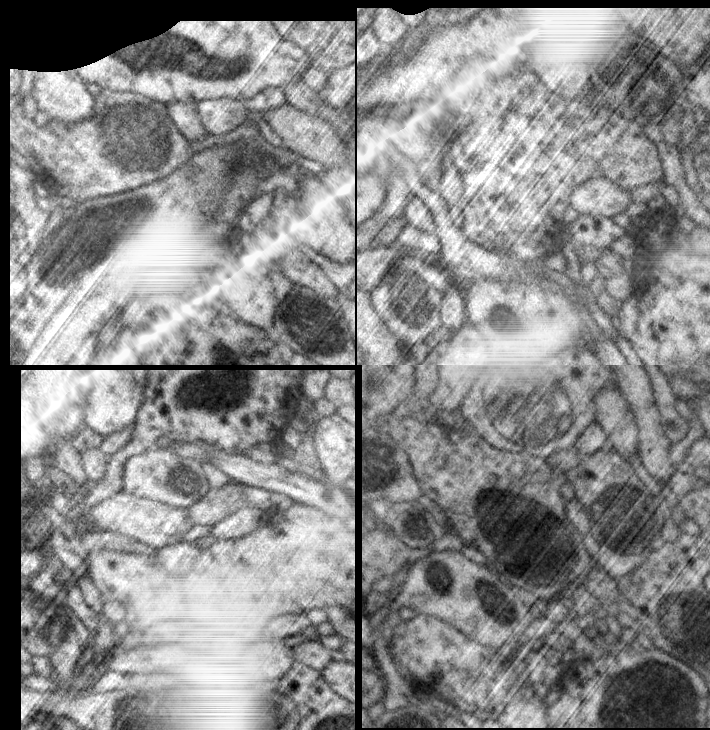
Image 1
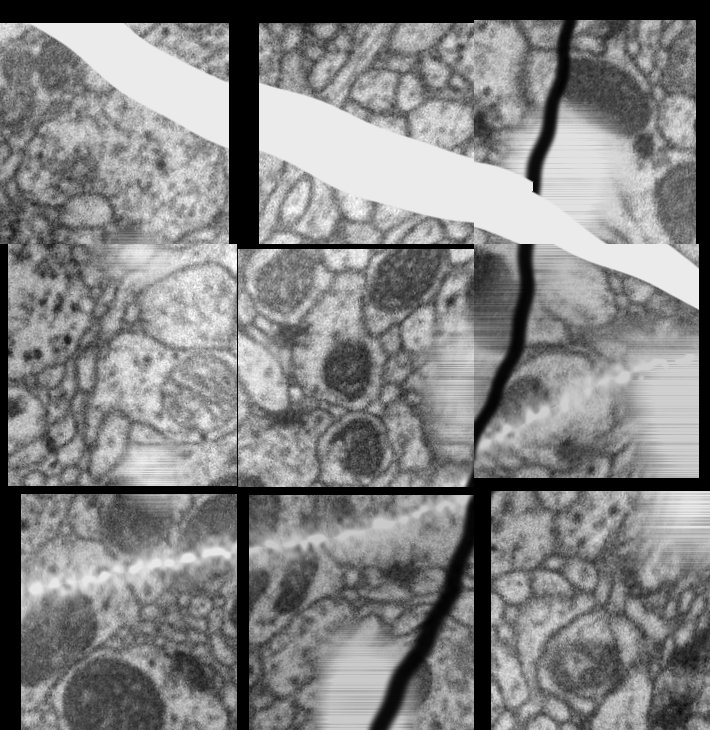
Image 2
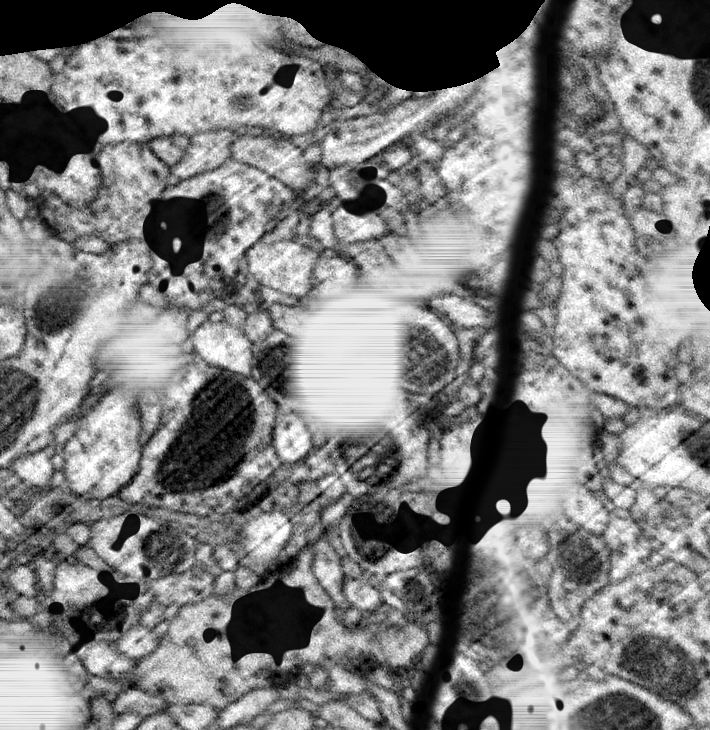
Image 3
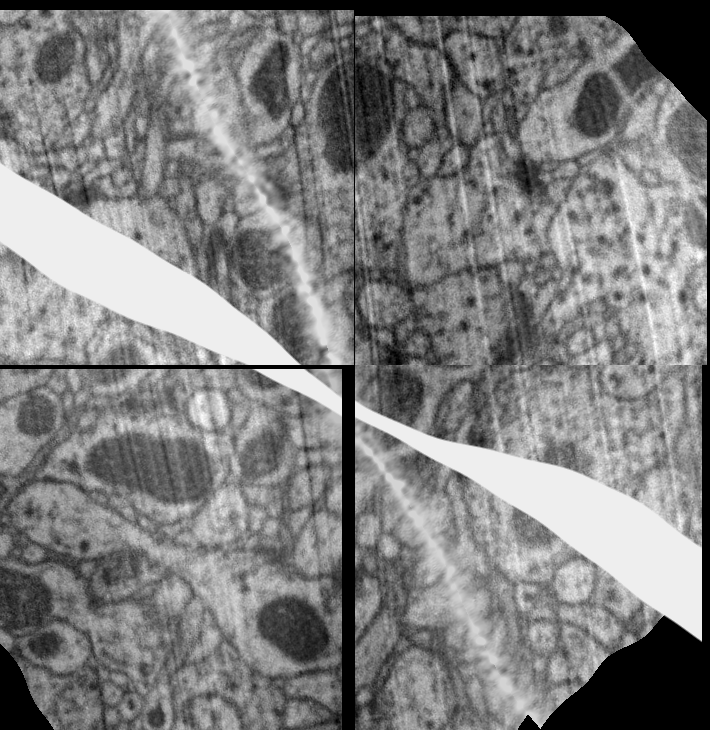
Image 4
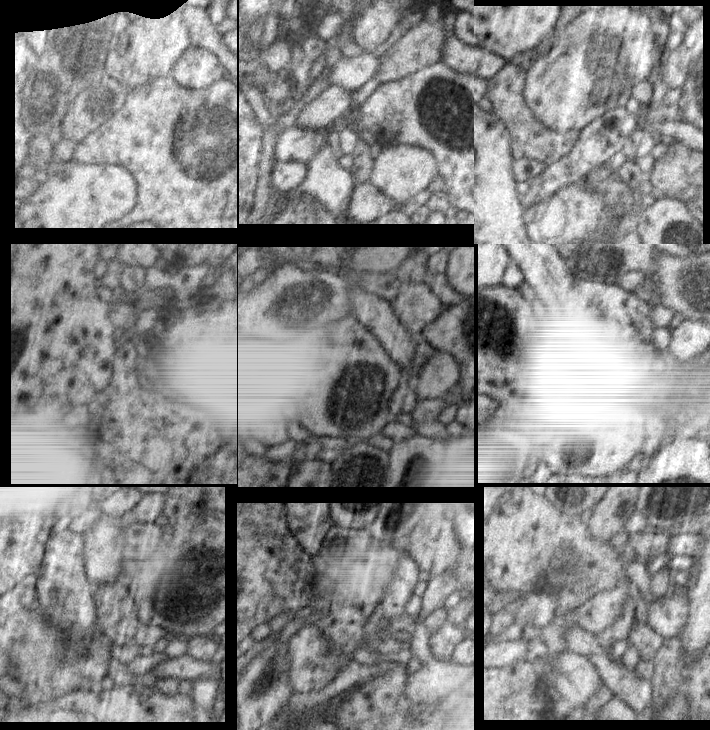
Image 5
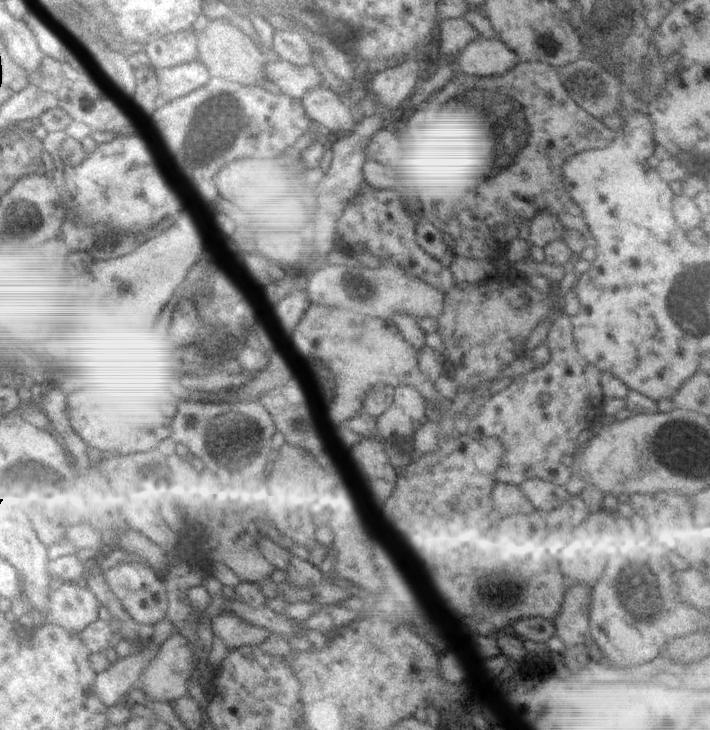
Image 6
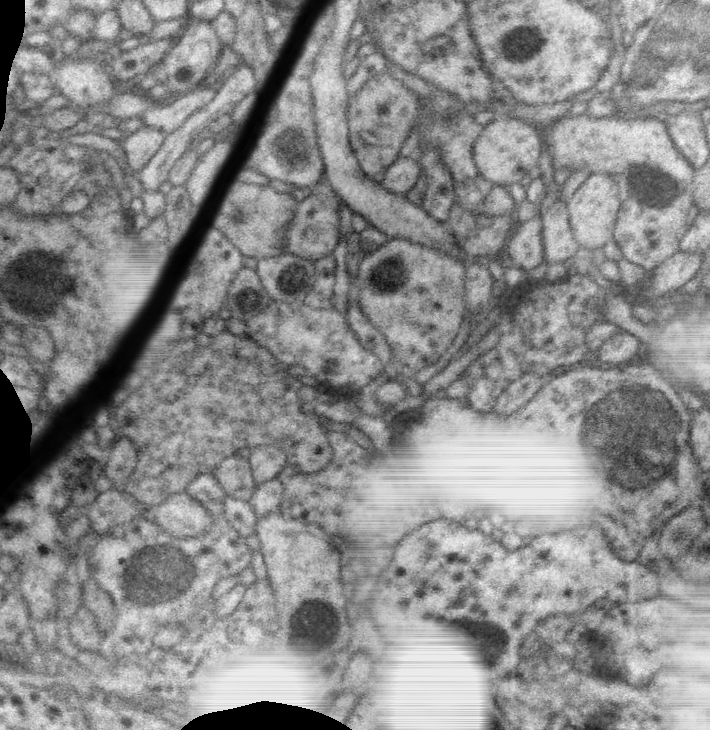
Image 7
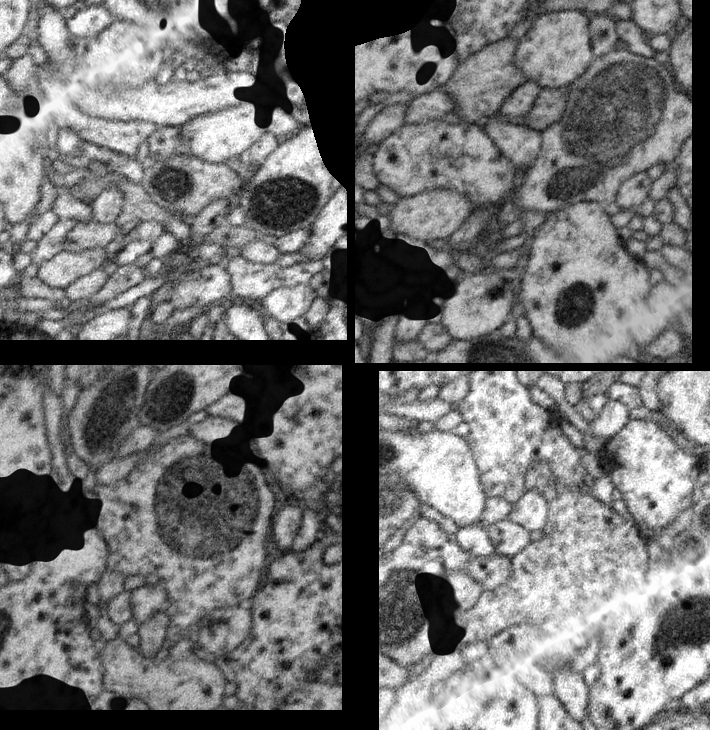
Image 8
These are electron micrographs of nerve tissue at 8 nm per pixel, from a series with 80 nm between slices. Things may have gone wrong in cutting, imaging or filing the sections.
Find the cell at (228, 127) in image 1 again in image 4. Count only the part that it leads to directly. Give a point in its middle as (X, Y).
(326, 687)

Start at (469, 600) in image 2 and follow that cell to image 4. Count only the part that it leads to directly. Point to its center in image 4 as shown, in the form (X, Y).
(2, 156)

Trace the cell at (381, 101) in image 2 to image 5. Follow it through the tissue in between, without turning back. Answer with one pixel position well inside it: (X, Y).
(296, 145)

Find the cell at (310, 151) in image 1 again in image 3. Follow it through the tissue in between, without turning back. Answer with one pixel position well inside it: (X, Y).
(283, 160)

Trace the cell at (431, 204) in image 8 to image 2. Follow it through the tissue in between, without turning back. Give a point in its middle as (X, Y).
(439, 125)

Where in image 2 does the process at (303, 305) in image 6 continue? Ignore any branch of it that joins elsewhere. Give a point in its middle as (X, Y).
(340, 253)

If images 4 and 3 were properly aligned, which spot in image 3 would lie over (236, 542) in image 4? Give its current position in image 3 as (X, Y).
(210, 316)

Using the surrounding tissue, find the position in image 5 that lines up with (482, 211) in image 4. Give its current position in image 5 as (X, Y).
(144, 443)

